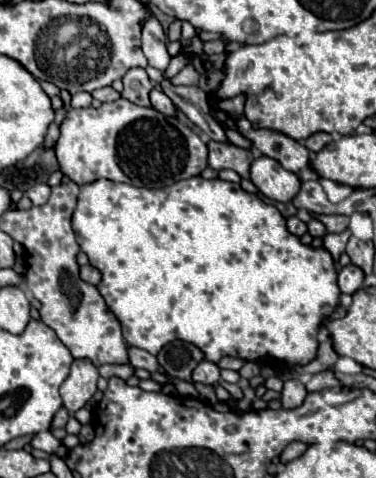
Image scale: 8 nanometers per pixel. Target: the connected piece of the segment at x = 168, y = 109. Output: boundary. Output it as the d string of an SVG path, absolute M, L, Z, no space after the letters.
M153 88L151 94L149 94L149 98L151 98L151 104L153 104L155 110L163 112L165 116L173 116L173 114L175 114L175 104L173 104L165 94L163 94L163 90Z

